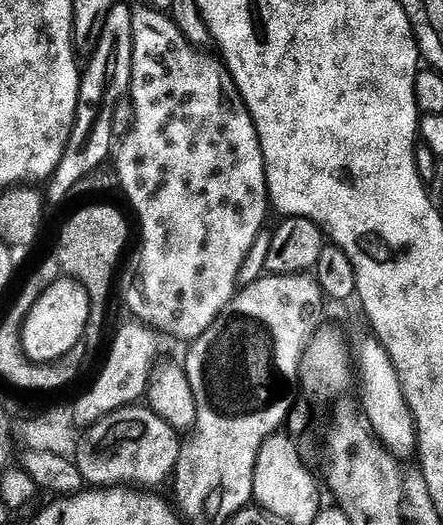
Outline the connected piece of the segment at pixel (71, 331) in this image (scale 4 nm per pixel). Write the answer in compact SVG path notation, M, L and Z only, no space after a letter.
M57 279L37 299L37 303L29 311L27 322L23 325L23 350L31 361L61 361L66 358L73 349L80 348L86 335L86 325L89 323L90 297L85 286L78 279Z

